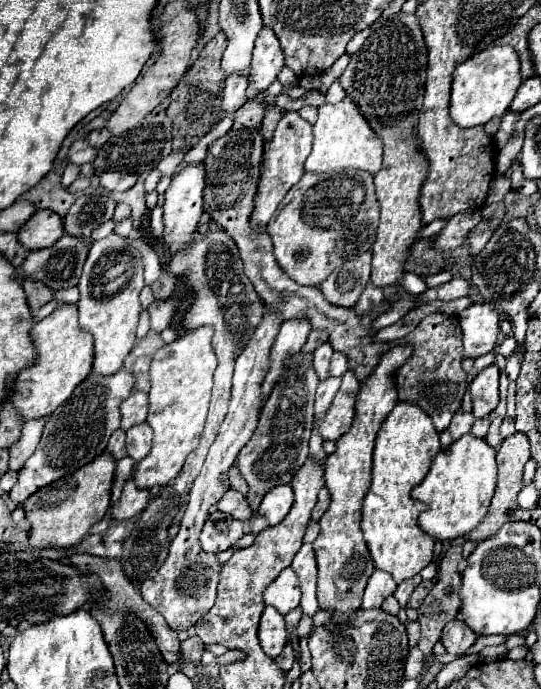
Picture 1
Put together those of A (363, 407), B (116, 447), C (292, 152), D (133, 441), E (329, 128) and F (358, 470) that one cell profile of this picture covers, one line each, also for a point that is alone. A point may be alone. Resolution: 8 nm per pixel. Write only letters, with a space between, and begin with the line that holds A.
A F
B
C
D
E

